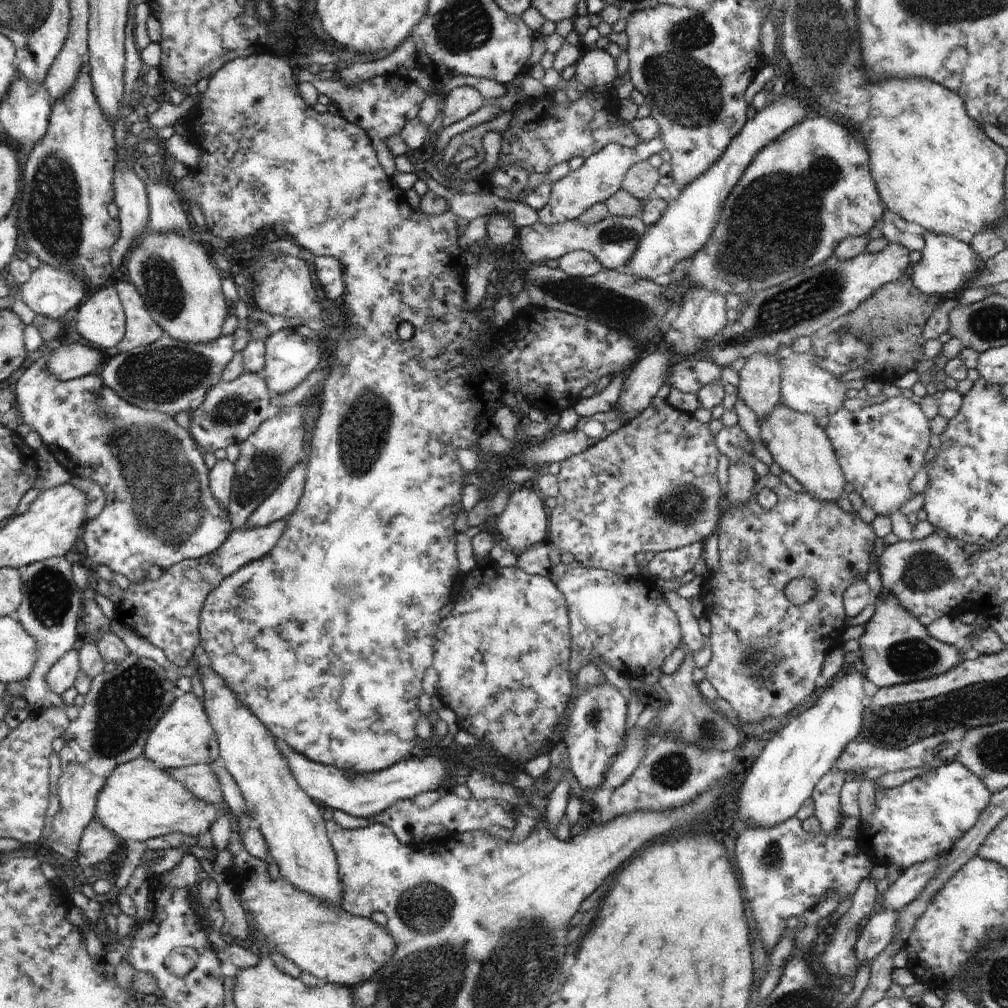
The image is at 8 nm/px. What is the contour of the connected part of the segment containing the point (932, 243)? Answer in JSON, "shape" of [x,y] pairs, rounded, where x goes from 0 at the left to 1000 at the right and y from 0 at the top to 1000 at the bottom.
{"shape":[[[894,216],[889,218],[889,226],[897,230],[913,232],[918,238],[918,245],[914,249],[915,255],[905,262],[905,282],[917,292],[932,293],[935,295],[949,295],[953,284],[964,278],[975,267],[975,260],[970,256],[964,245],[954,239],[938,233],[925,231],[916,227],[912,222],[897,220]]]}

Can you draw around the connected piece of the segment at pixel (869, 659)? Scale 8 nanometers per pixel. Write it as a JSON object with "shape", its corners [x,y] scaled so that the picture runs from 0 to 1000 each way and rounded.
{"shape":[[[876,585],[878,590],[870,591],[866,594],[867,609],[858,619],[858,626],[852,633],[852,644],[854,654],[859,661],[858,673],[861,677],[867,677],[870,682],[884,682],[890,679],[897,679],[903,676],[920,674],[932,669],[937,669],[939,665],[946,663],[954,655],[960,652],[953,652],[949,642],[933,637],[925,633],[919,622],[913,618],[910,611],[902,608],[894,599],[893,595],[885,588]]]}

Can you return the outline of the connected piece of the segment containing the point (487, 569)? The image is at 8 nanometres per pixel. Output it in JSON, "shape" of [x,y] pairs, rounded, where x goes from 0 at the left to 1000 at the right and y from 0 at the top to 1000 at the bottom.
{"shape":[[[484,556],[481,560],[474,560],[462,570],[458,570],[456,575],[454,595],[445,610],[438,613],[436,627],[432,631],[430,639],[430,661],[435,667],[434,690],[439,700],[446,702],[452,708],[453,720],[476,734],[475,740],[490,744],[504,754],[516,754],[516,760],[518,760],[522,755],[534,750],[536,746],[543,744],[544,740],[550,740],[558,732],[558,729],[553,728],[552,724],[558,721],[558,716],[569,695],[570,674],[567,673],[564,664],[566,629],[561,593],[556,584],[544,572],[525,570],[514,563],[497,563],[488,556]]]}

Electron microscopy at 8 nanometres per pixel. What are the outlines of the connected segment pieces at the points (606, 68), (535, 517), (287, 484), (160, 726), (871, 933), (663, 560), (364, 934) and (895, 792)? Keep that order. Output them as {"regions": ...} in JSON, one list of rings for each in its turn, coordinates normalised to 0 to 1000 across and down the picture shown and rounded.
{"regions":[[[[601,49],[578,51],[571,63],[570,78],[576,88],[584,90],[587,86],[605,87],[613,75],[611,60]]],[[[526,480],[509,486],[500,508],[492,511],[492,524],[500,532],[500,541],[510,548],[543,538],[544,506],[528,487]]],[[[304,457],[294,459],[275,485],[247,512],[244,523],[260,523],[290,510],[301,491]]],[[[183,688],[183,689],[173,693],[173,696],[157,715],[154,722],[149,724],[147,732],[145,733],[145,738],[143,739],[142,750],[149,753],[154,758],[159,757],[163,763],[176,763],[177,761],[212,757],[218,754],[214,727],[203,707],[201,696],[198,695],[192,688]]],[[[869,903],[857,919],[847,938],[851,960],[864,955],[886,932],[892,904]]],[[[689,538],[674,545],[655,547],[643,559],[643,563],[647,570],[659,575],[675,573],[681,567],[687,566],[697,551],[698,543],[699,538]]],[[[234,821],[228,829],[224,842],[231,849],[231,859],[222,863],[225,873],[236,887],[236,893],[244,907],[248,905],[252,909],[254,921],[262,928],[268,945],[272,941],[276,941],[300,964],[317,970],[320,975],[341,977],[348,980],[367,973],[367,970],[378,960],[381,960],[381,957],[391,948],[393,936],[389,928],[376,916],[369,915],[368,911],[349,908],[341,902],[330,900],[327,896],[322,896],[312,888],[290,880],[280,869],[277,869],[274,873],[268,872],[265,857],[261,853],[251,850],[242,841],[238,826]]],[[[952,755],[906,772],[903,776],[869,789],[869,804],[861,817],[855,817],[849,831],[869,857],[887,856],[893,863],[925,854],[950,835],[971,813],[985,787]]]]}

